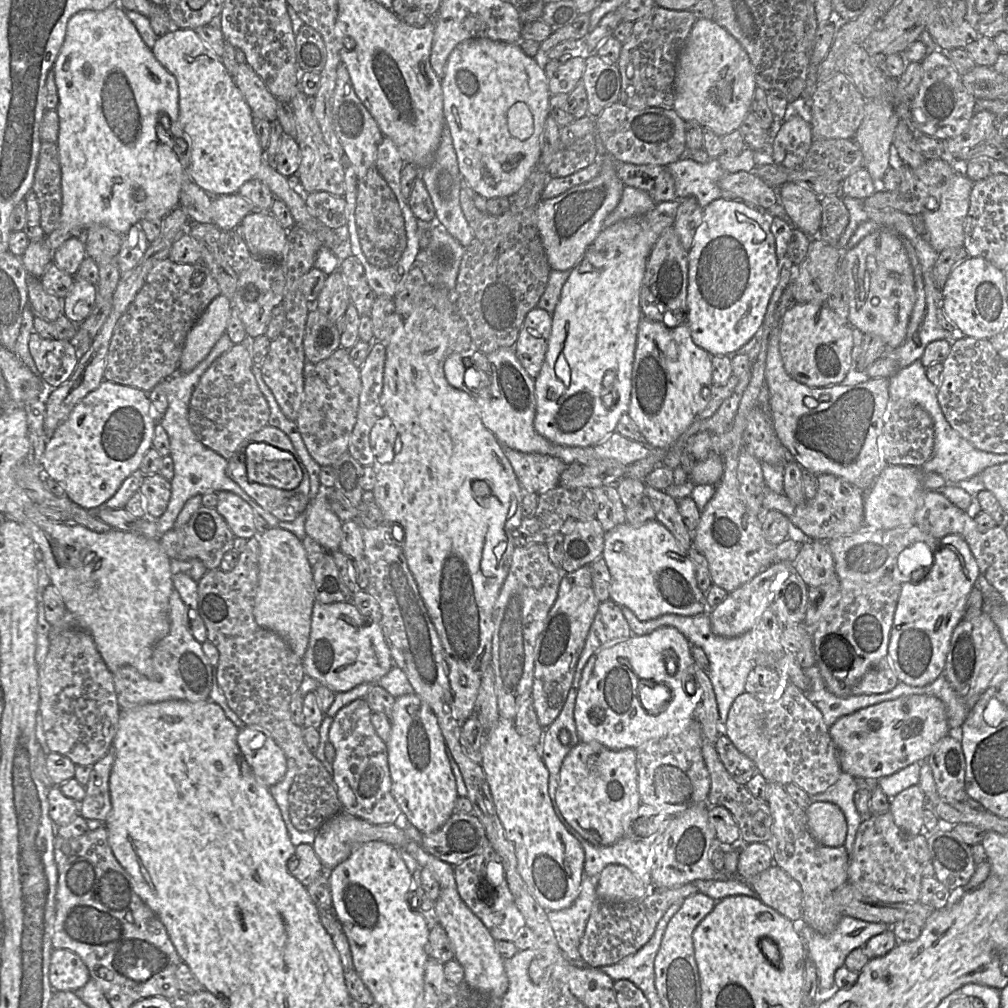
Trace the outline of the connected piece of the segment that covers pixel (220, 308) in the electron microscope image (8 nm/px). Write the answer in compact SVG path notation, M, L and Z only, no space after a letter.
M220 294L212 300L187 334L178 372L192 371L226 332L231 317L232 302Z

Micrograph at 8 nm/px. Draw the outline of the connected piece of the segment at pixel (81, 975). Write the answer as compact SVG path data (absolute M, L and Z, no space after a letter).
M67 949L52 950L49 981L54 991L75 992L89 980L88 968L77 954Z

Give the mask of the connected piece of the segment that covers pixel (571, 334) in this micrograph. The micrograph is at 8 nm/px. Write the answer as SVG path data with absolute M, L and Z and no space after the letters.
M641 217L623 219L602 228L580 264L572 268L552 314L548 350L535 379L534 428L538 434L555 444L594 446L615 432L620 418L628 414L638 327L642 319L640 291L652 250L645 244Z

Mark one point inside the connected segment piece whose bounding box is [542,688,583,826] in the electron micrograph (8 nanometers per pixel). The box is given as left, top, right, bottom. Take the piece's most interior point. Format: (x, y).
(563, 738)

